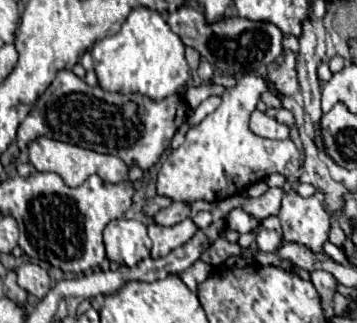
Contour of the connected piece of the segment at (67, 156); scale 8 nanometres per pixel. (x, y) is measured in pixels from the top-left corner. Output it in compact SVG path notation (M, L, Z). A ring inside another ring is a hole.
M38 137L36 141L30 143L28 147L28 155L30 155L30 163L38 169L38 171L52 171L58 173L66 185L70 187L78 187L82 185L90 175L98 175L102 181L108 183L120 183L124 179L128 179L128 165L114 157L114 155L104 155L104 153L96 153L90 149L82 149L70 143L62 143L62 141L54 141L48 137ZM122 173L122 177L120 177Z

